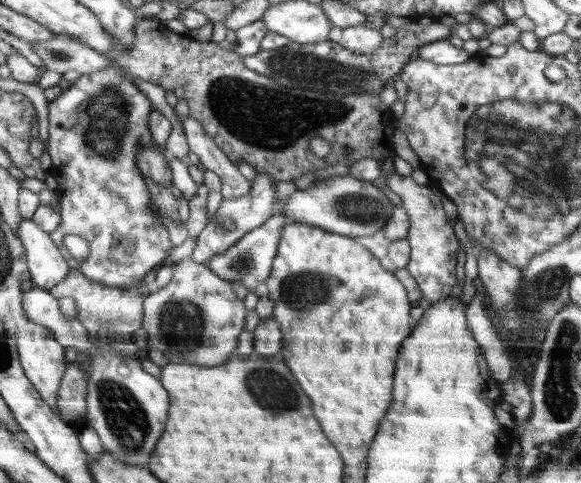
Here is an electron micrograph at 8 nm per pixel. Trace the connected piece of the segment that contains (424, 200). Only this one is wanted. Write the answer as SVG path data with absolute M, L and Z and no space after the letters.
M397 172L387 175L385 186L399 195L408 215L410 228L407 239L410 244L410 259L406 269L417 282L422 297L431 304L450 297L457 282L455 269L460 241L455 236L453 223L448 220L443 208L442 194L432 184L417 183L411 176L400 175Z

